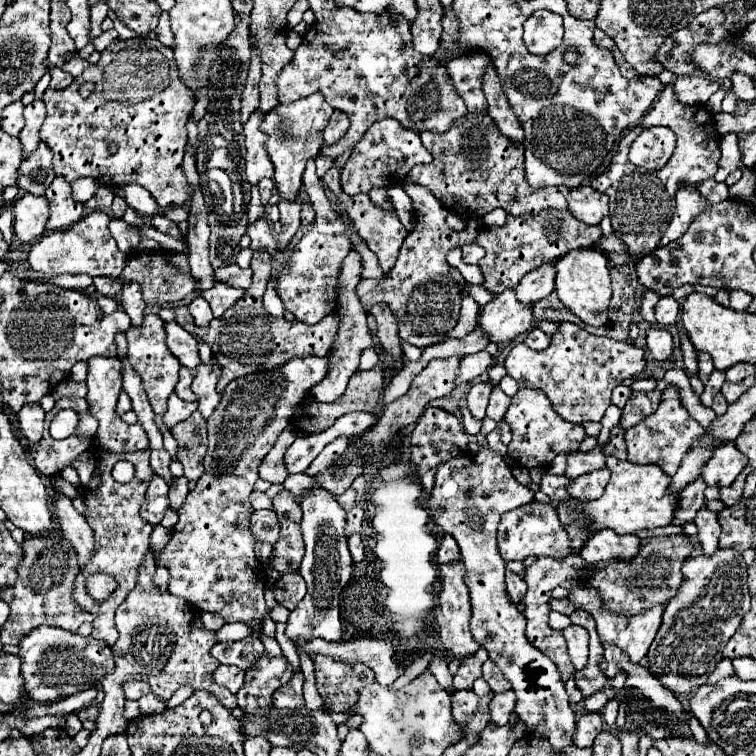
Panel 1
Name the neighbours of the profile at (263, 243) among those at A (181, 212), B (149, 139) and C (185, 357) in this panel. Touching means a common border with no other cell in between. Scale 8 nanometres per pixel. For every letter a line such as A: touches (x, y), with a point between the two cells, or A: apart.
A: apart
B: apart
C: apart

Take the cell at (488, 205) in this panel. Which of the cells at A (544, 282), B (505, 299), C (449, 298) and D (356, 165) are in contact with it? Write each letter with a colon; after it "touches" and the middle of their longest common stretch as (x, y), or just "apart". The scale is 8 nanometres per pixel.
A: apart
B: apart
C: touches (429, 190)
D: touches (421, 165)

